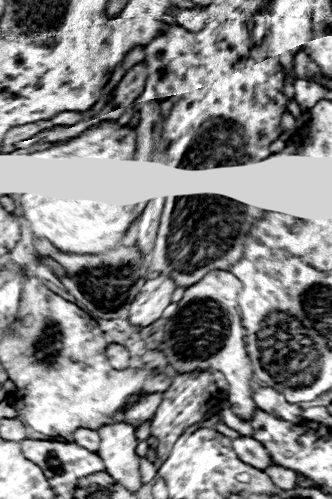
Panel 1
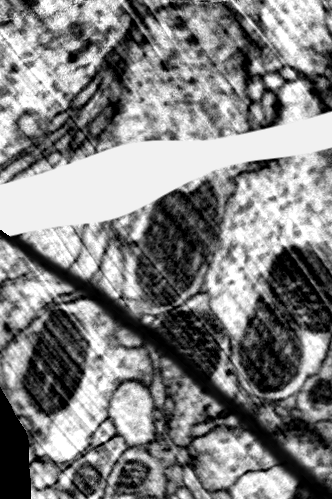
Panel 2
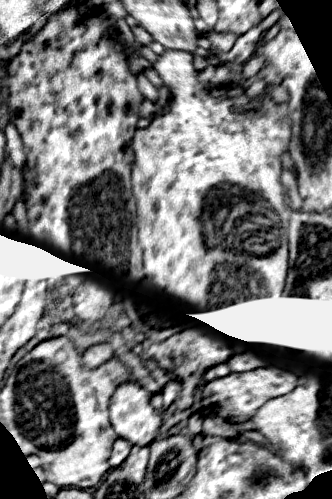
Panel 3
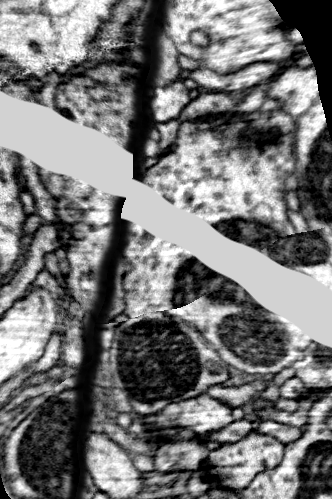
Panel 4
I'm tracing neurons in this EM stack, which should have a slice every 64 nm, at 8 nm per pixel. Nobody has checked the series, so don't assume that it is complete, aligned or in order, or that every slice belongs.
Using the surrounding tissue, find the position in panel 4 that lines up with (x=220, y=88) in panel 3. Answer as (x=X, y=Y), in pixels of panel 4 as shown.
(x=219, y=115)

